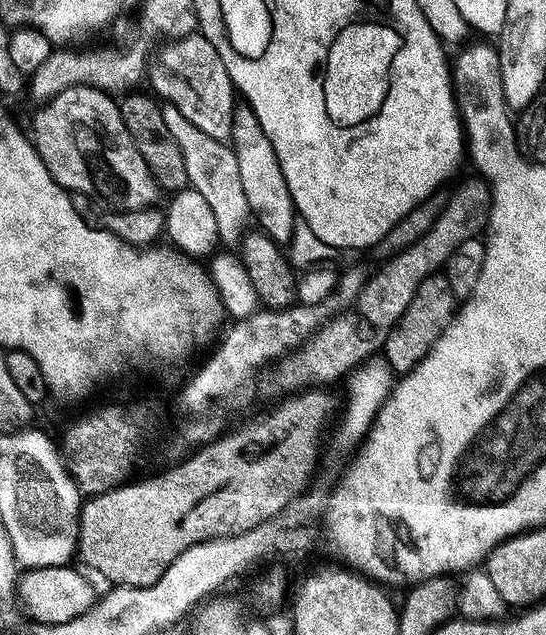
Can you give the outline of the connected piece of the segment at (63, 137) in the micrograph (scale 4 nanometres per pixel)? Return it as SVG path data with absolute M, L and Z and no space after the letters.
M74 85L61 91L56 97L42 102L35 113L35 122L29 128L29 136L39 158L45 163L49 175L62 189L72 195L82 195L88 199L96 197L99 201L111 205L115 211L134 211L151 209L154 201L161 196L158 183L153 179L141 151L133 143L125 123L121 119L119 101L110 92L95 89L91 85Z

